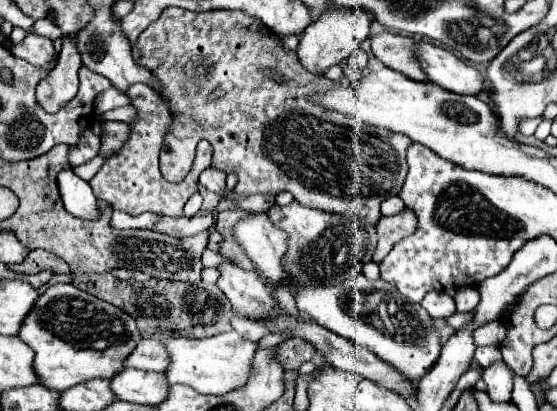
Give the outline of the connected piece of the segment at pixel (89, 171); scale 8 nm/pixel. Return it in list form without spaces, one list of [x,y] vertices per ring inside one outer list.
[[[96,155],[90,163],[84,163],[84,165],[80,165],[80,167],[74,167],[72,171],[80,177],[80,179],[84,179],[84,181],[90,181],[96,173],[98,173],[98,169],[102,167],[102,163],[104,163],[104,157],[100,157],[100,155]]]

